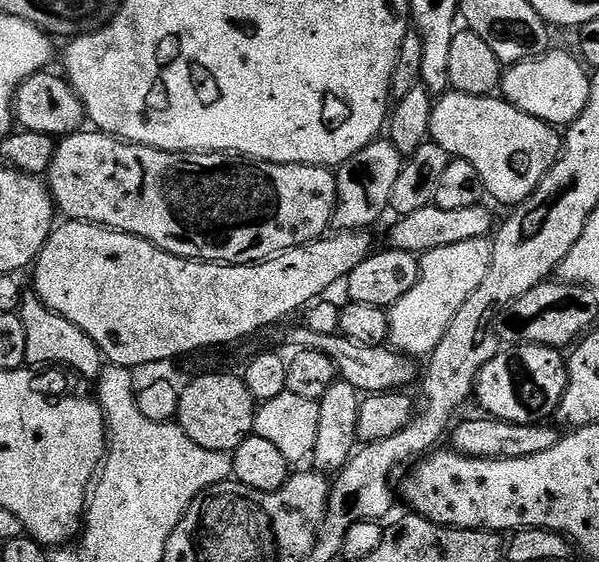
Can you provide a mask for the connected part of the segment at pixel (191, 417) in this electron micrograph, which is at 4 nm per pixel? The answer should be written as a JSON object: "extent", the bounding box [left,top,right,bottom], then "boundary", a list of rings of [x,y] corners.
{"extent":[176,373,256,454],"boundary":[[[206,373],[203,377],[198,377],[187,389],[183,388],[178,394],[178,416],[176,423],[196,443],[199,450],[210,453],[233,454],[235,449],[244,443],[246,438],[254,433],[254,414],[256,412],[256,402],[248,391],[245,380],[241,376],[233,377],[230,373]]]}

